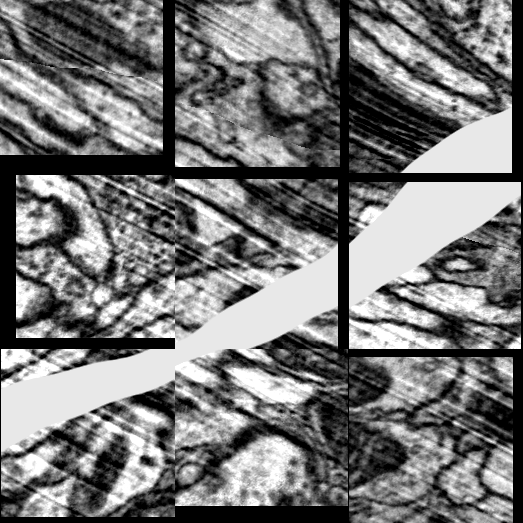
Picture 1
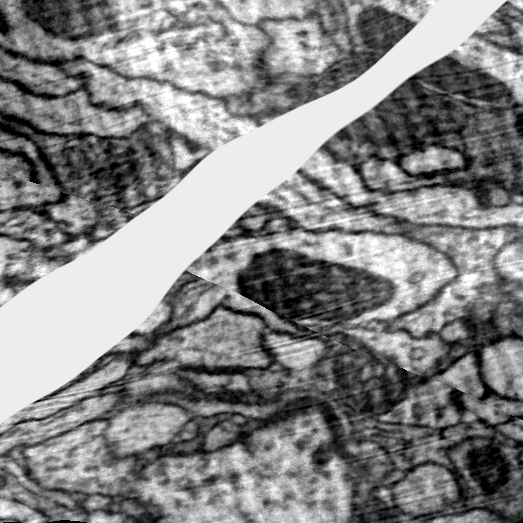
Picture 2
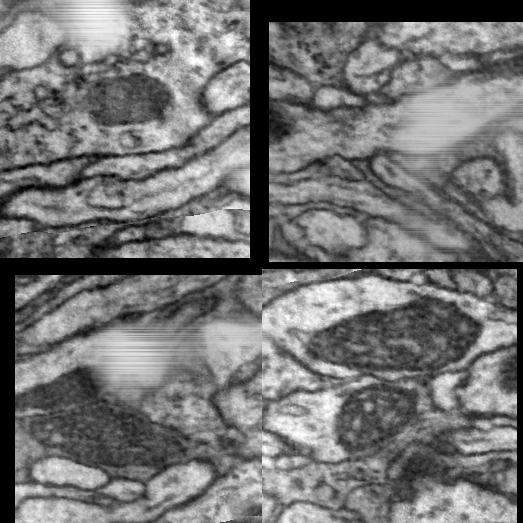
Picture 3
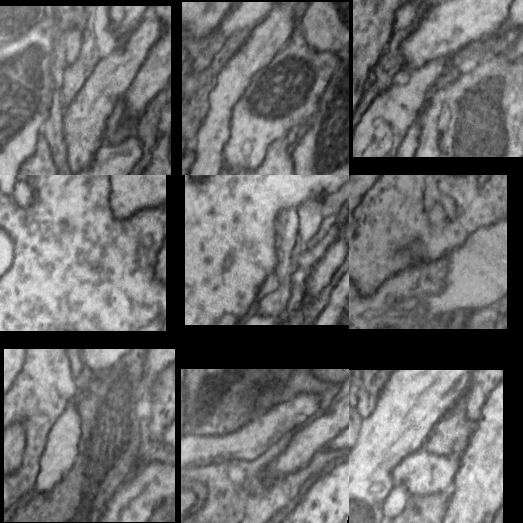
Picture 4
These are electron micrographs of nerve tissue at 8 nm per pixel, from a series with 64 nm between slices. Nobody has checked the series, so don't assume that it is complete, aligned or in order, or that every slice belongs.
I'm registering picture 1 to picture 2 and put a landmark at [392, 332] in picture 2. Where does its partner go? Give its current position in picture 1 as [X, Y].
[391, 424]

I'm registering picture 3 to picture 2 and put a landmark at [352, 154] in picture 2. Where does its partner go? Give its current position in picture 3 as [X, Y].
[144, 475]

